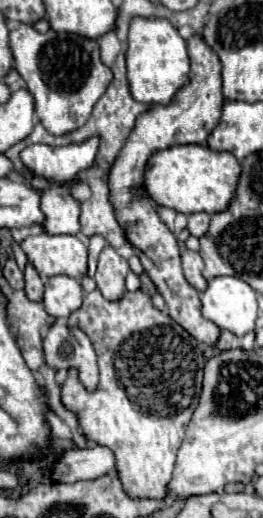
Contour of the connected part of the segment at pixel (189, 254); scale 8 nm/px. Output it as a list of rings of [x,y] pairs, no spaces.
[[[182,249],[182,269],[184,269],[184,277],[198,291],[204,291],[206,289],[206,279],[202,277],[202,267],[204,267],[204,261],[202,261],[202,255],[198,251]]]

